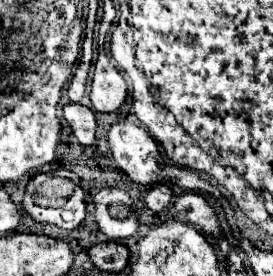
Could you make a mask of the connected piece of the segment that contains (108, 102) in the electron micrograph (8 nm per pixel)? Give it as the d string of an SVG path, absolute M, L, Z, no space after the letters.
M116 68L96 69L90 84L90 102L96 112L116 112L126 100L126 82Z

